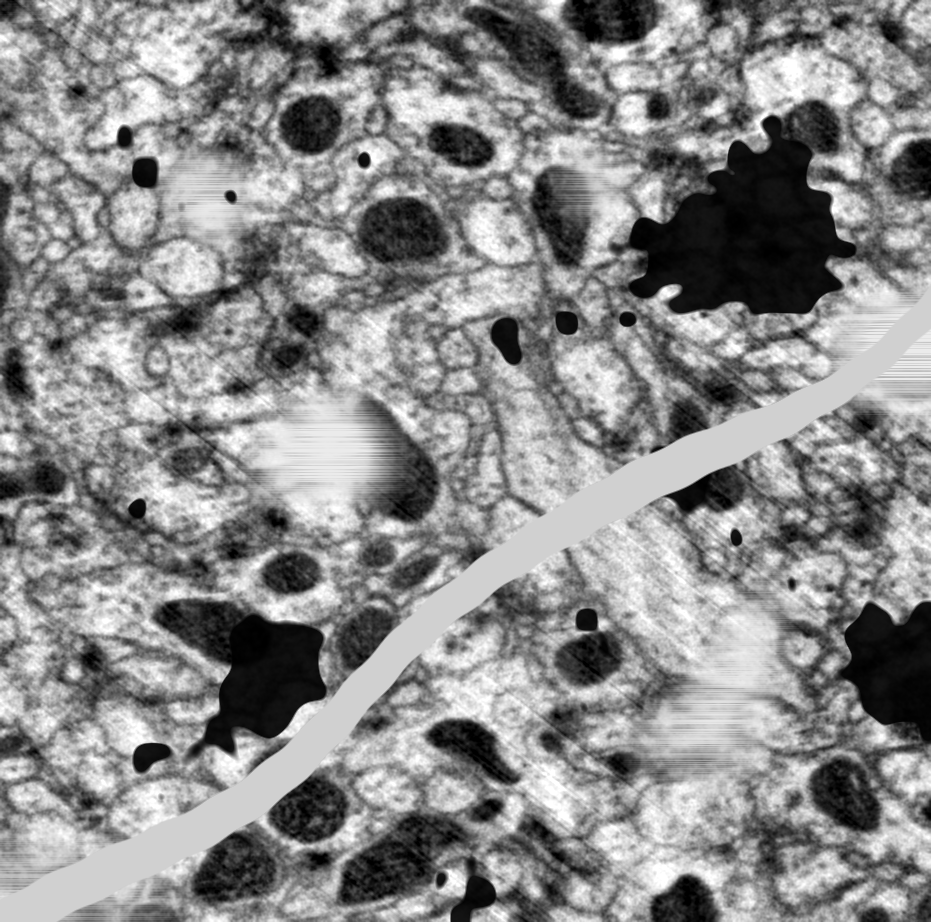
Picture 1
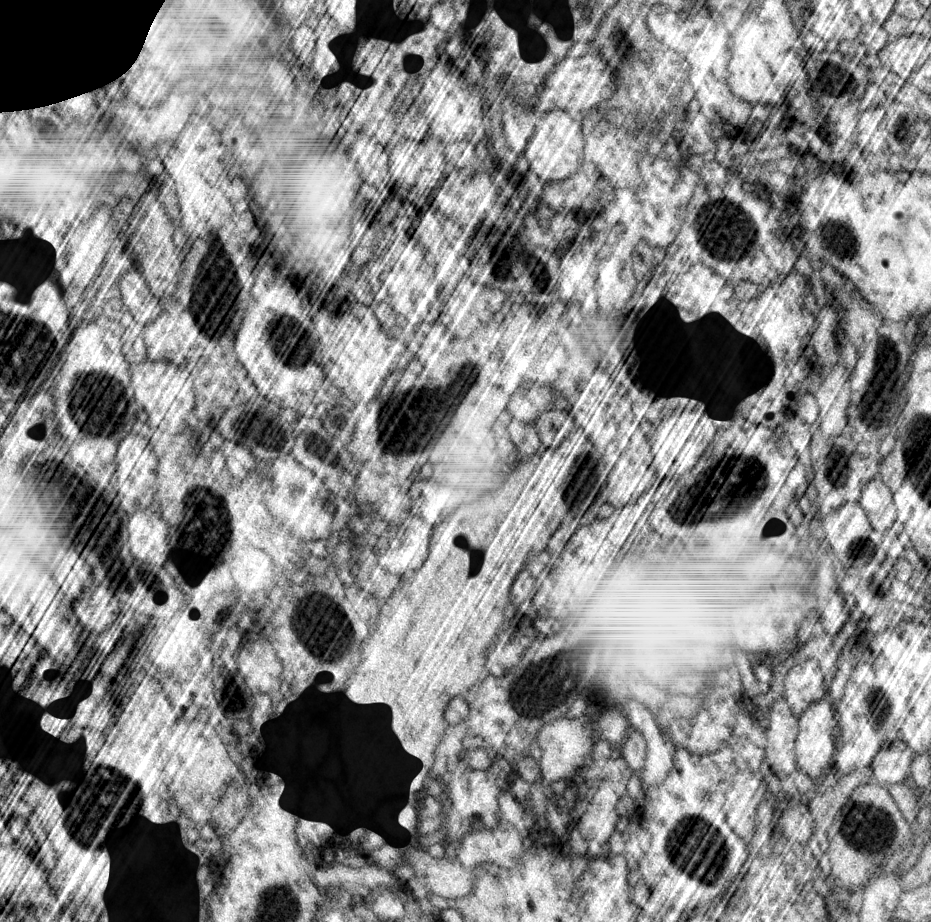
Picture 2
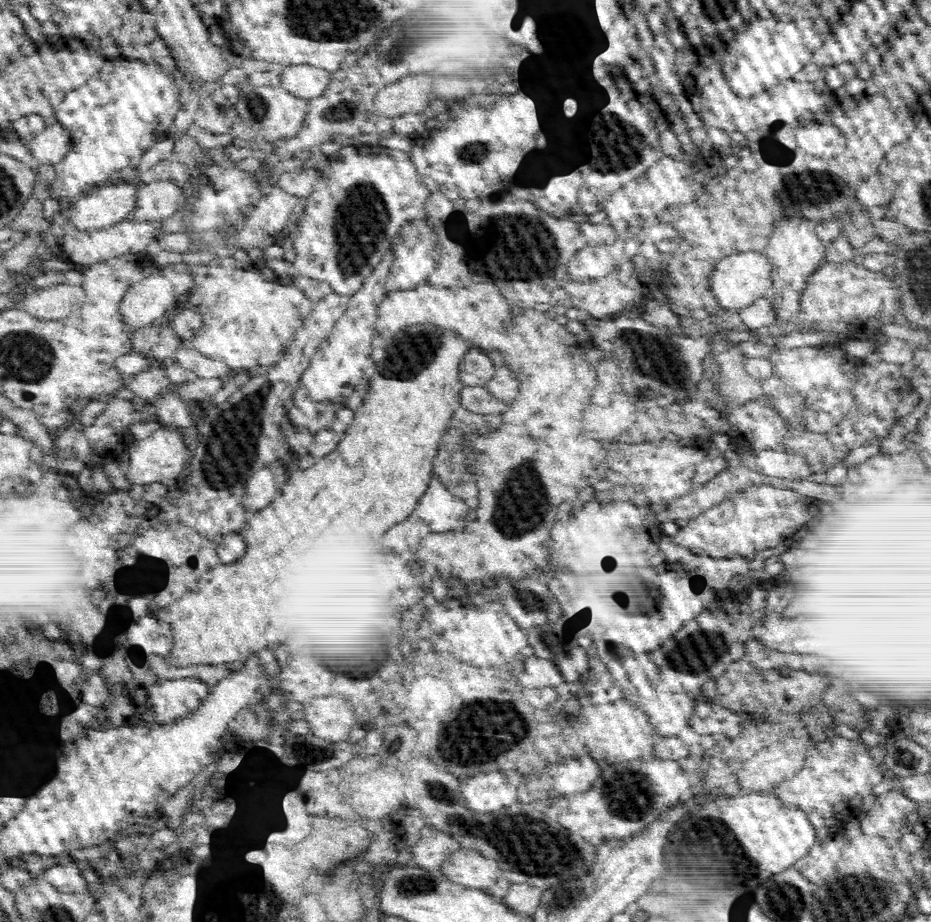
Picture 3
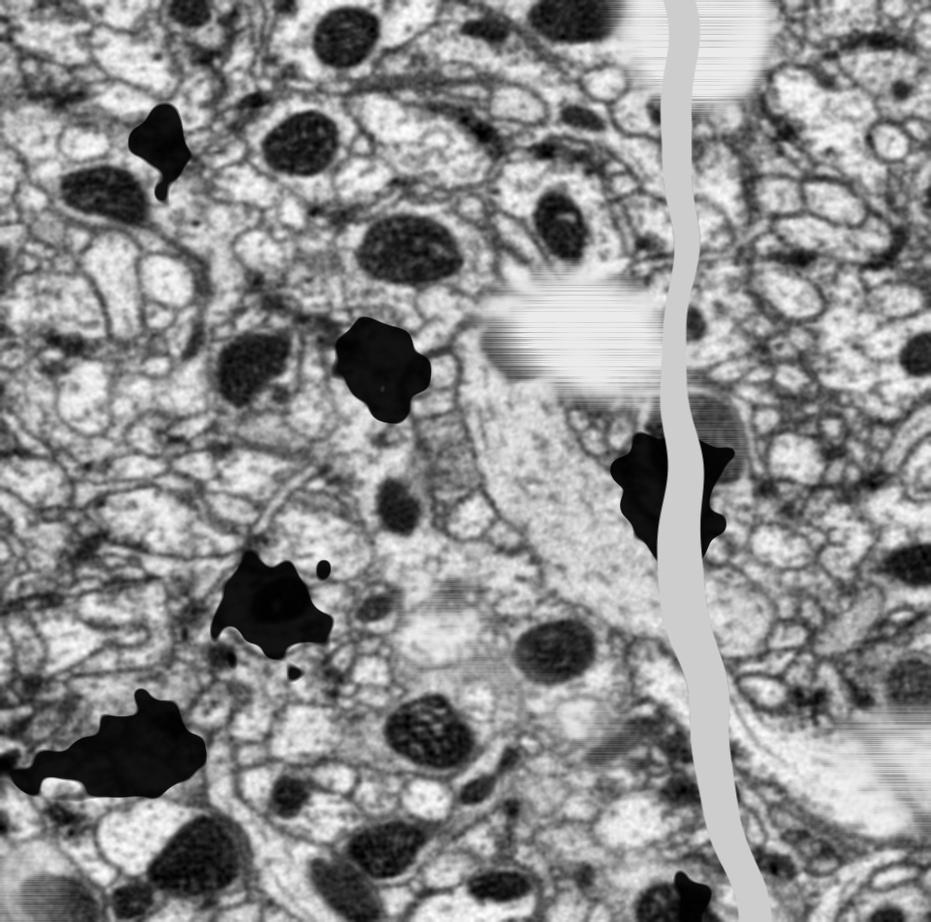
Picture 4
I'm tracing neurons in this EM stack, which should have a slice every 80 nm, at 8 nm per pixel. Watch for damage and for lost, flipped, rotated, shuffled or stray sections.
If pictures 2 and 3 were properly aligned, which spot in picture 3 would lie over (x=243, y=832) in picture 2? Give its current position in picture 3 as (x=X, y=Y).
(x=178, y=785)

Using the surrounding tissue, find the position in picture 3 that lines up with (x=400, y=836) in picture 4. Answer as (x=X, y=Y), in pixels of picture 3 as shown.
(x=516, y=835)

